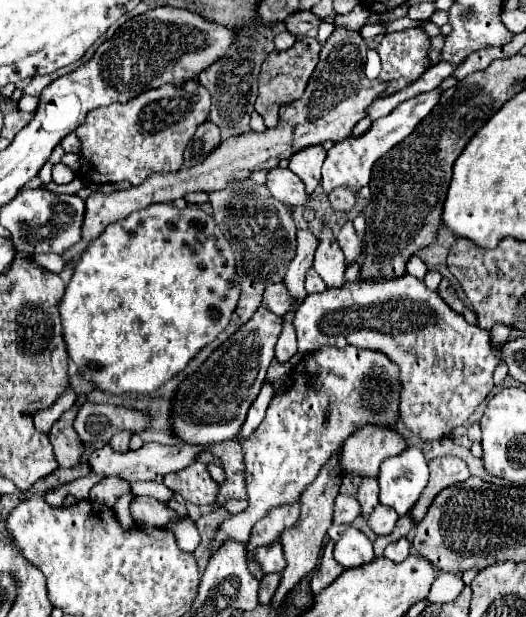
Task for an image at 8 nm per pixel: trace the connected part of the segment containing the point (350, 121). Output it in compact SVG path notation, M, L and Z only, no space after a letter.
M336 26L332 36L322 44L320 62L308 80L304 96L280 108L280 122L276 128L268 128L264 134L250 130L242 136L232 136L224 140L202 164L196 164L188 170L150 176L150 180L144 180L140 186L118 190L114 194L90 194L86 200L86 216L82 226L84 236L74 248L64 252L64 258L70 260L72 256L80 256L90 244L90 240L96 240L108 224L126 218L130 212L142 210L156 202L172 202L188 192L212 192L224 188L228 182L248 178L256 170L276 168L282 158L290 158L306 146L322 144L326 140L346 140L356 122L360 122L366 116L366 108L386 90L386 84L382 84L380 80L366 78L366 50L366 40L360 36L360 32Z

